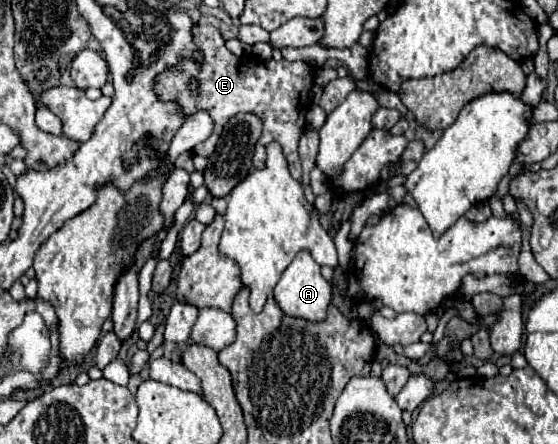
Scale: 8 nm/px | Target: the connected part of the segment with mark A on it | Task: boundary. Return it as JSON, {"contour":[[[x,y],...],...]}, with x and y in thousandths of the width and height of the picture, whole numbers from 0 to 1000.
{"contour":[[[538,565],[527,588],[509,606],[498,642],[491,646],[491,673],[509,709],[534,714],[548,723],[581,723],[584,696],[595,678],[595,646],[591,637],[573,619],[573,597],[556,579],[552,565]]]}

